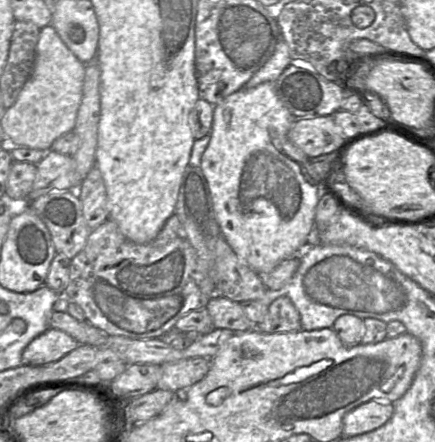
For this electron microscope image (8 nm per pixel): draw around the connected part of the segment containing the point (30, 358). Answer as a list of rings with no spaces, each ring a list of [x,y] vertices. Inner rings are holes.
[[[50,327],[34,338],[24,349],[23,364],[44,365],[58,361],[78,345],[79,343],[69,334]]]

